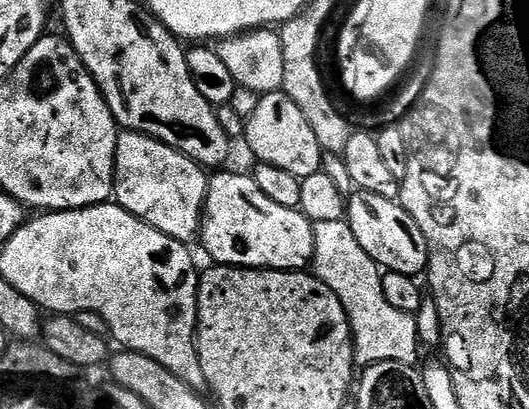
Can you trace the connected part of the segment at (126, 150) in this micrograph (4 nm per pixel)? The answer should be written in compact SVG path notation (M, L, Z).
M120 131L115 146L114 203L141 218L141 222L161 230L161 234L186 245L198 237L208 179L202 164L190 160L173 146L143 132Z

